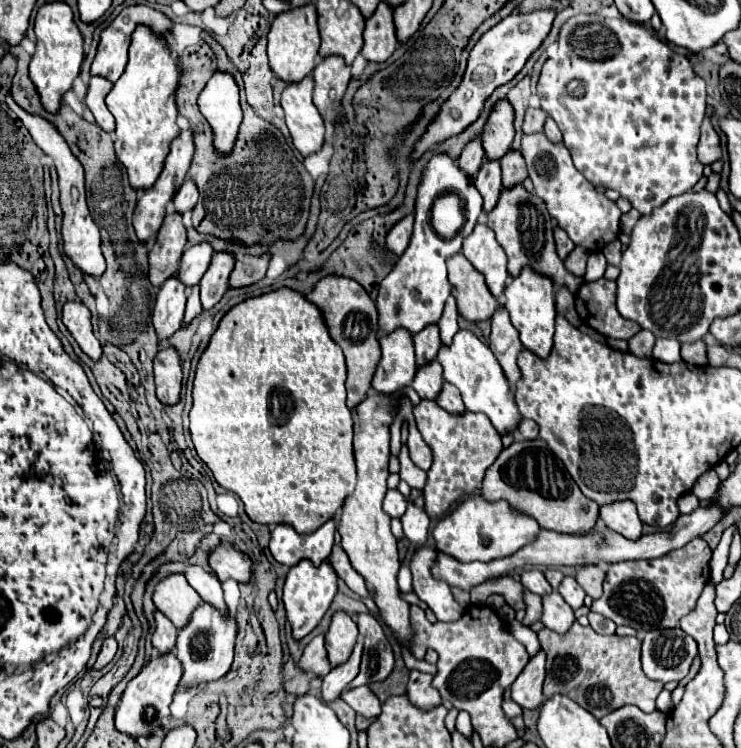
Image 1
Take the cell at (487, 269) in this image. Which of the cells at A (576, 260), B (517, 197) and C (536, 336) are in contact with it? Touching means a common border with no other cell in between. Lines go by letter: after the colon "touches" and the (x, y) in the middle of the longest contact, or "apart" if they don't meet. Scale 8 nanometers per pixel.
A: apart
B: touches (500, 247)
C: touches (504, 288)

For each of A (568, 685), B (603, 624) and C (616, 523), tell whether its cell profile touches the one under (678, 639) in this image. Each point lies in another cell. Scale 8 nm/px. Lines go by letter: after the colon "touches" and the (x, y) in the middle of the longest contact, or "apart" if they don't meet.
A: touches (642, 666)
B: apart
C: apart

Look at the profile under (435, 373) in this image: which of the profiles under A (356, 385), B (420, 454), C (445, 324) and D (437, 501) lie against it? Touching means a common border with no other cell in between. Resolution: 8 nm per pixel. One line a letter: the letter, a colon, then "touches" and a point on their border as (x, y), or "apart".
A: apart
B: apart
C: apart
D: touches (428, 399)

